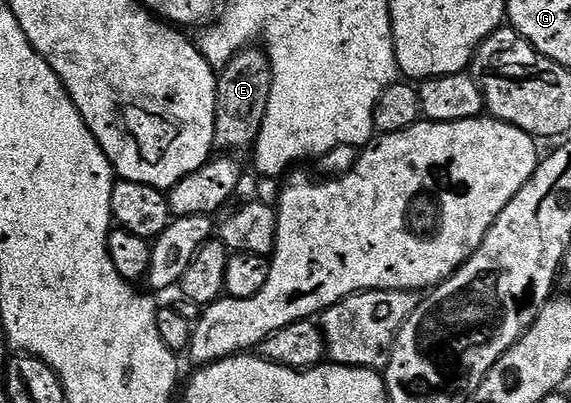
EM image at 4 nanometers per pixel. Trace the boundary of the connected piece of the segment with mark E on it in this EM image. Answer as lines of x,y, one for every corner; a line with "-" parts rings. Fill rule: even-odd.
247,48
236,54
220,70
217,81
213,149
221,153
239,153
235,151
245,148
248,150
258,142
261,125
268,111
272,83
271,62
262,48

